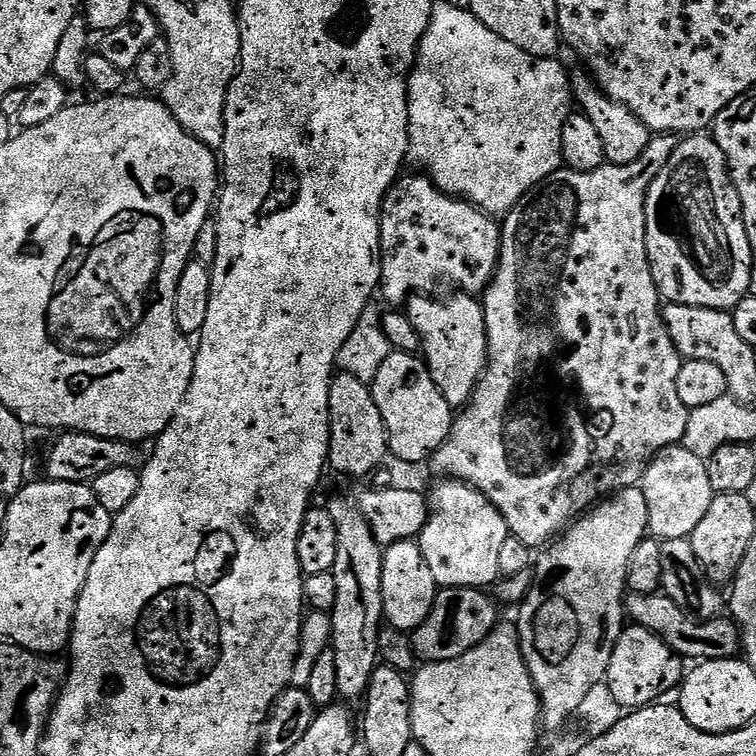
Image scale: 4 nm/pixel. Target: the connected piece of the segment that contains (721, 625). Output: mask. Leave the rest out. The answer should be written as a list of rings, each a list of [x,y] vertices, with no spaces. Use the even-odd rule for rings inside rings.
[[[663,591],[650,594],[631,593],[626,600],[626,616],[637,628],[645,628],[662,638],[681,658],[689,656],[692,662],[706,660],[730,660],[741,651],[740,630],[728,618],[698,620],[689,616],[678,602],[664,595]],[[725,619],[725,620],[724,620]]]

